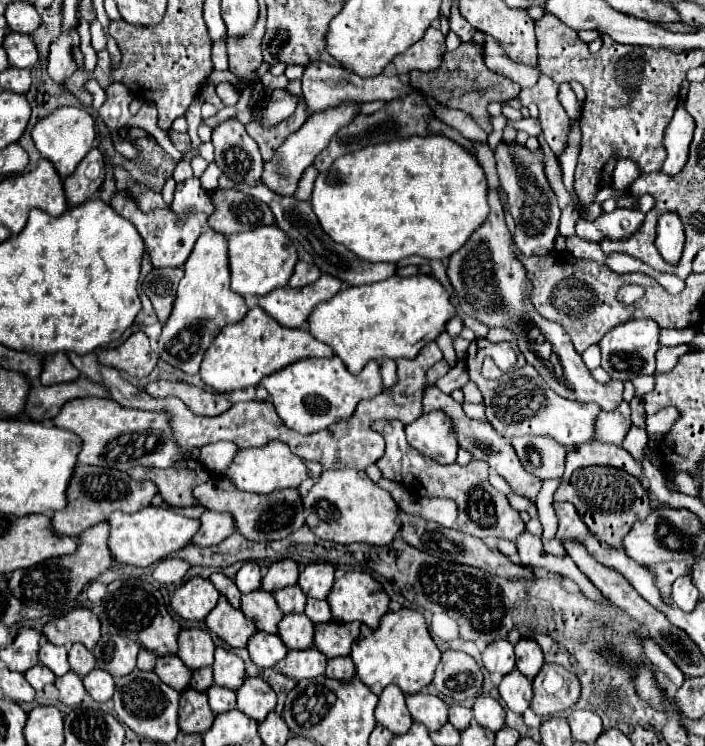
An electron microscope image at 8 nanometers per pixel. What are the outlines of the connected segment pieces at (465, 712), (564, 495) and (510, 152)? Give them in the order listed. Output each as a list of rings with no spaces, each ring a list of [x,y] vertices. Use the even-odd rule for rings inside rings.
[[[456,704],[456,706],[450,706],[450,710],[448,710],[450,714],[450,724],[454,726],[454,728],[458,728],[458,730],[464,730],[468,724],[470,724],[470,720],[472,720],[472,710],[470,708],[466,708],[466,706],[460,706],[460,704]]]
[[[586,466],[576,470],[568,482],[562,482],[558,486],[554,500],[572,502],[588,528],[592,528],[592,532],[612,548],[622,548],[622,540],[630,532],[632,524],[648,516],[652,510],[648,488],[644,488],[644,484],[638,478],[630,476],[626,470],[612,466]]]
[[[498,142],[494,150],[496,170],[500,178],[500,186],[508,194],[508,204],[512,218],[516,222],[514,242],[522,256],[546,256],[554,250],[554,240],[558,234],[558,220],[560,208],[556,194],[552,192],[546,172],[544,172],[544,152],[528,150],[524,144],[518,142]]]

